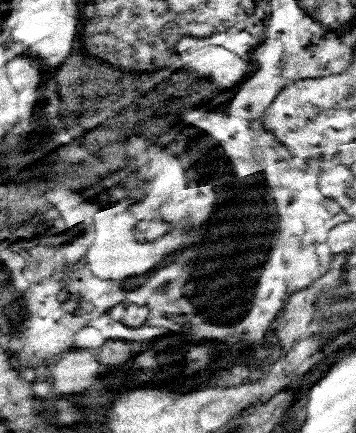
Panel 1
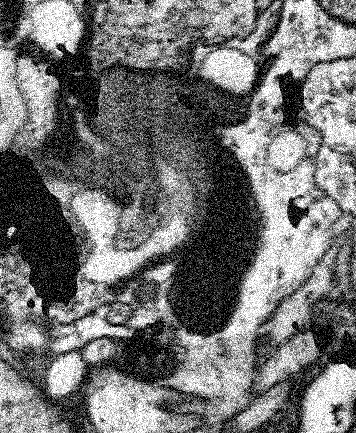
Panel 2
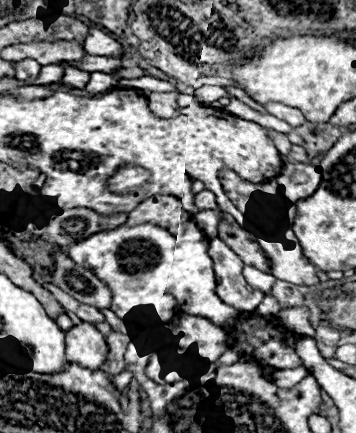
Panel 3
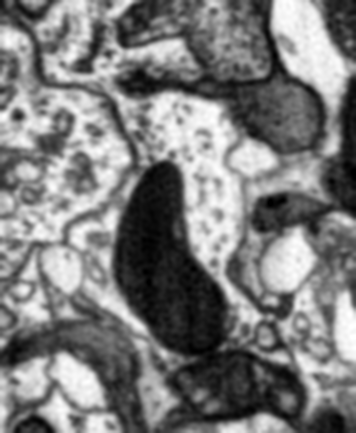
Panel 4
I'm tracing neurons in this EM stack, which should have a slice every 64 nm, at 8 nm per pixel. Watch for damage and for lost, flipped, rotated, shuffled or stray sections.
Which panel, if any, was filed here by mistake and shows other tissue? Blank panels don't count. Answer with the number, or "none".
3

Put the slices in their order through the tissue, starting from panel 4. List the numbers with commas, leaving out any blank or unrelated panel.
4, 1, 2

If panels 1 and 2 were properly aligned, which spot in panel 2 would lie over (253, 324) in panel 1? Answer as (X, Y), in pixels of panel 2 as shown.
(231, 334)

